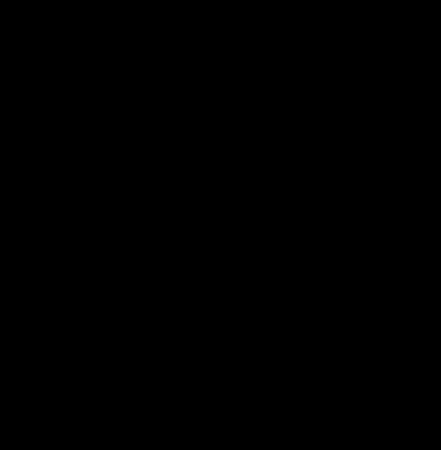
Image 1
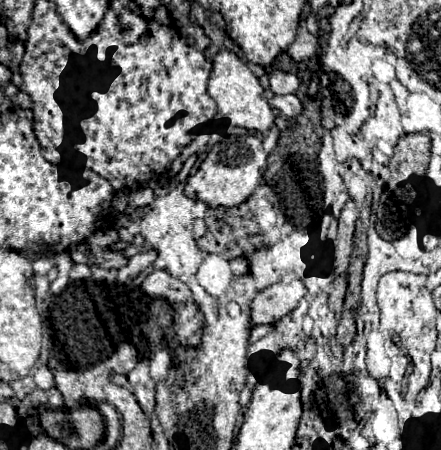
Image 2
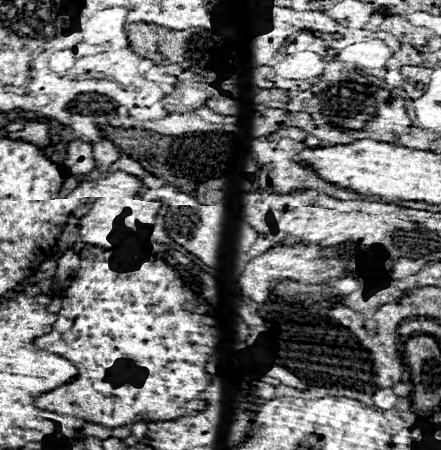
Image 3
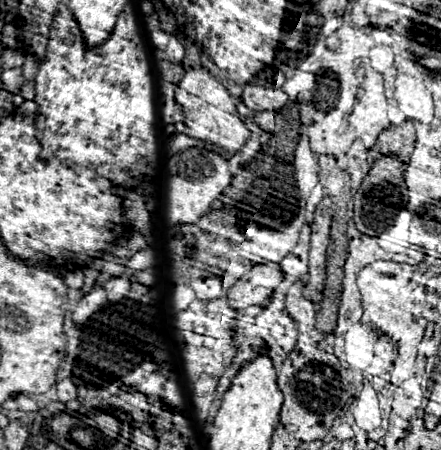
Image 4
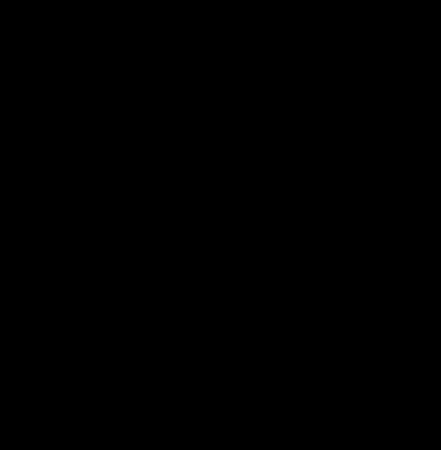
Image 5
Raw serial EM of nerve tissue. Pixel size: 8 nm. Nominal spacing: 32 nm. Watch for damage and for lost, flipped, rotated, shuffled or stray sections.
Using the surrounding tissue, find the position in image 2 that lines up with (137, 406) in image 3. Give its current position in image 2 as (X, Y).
(47, 101)

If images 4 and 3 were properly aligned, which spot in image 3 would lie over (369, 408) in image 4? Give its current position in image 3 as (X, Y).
(364, 51)

